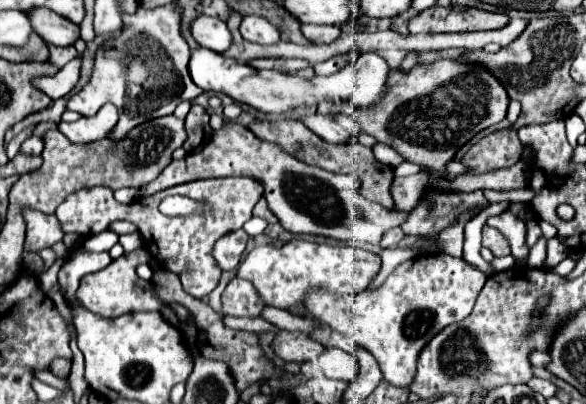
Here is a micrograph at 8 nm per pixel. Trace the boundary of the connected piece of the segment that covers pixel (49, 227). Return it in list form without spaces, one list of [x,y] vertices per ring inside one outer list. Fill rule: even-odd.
[[[25,209],[23,217],[27,223],[27,237],[25,237],[27,251],[39,251],[39,249],[51,247],[63,239],[63,231],[61,231],[55,215],[45,215],[41,211]]]

